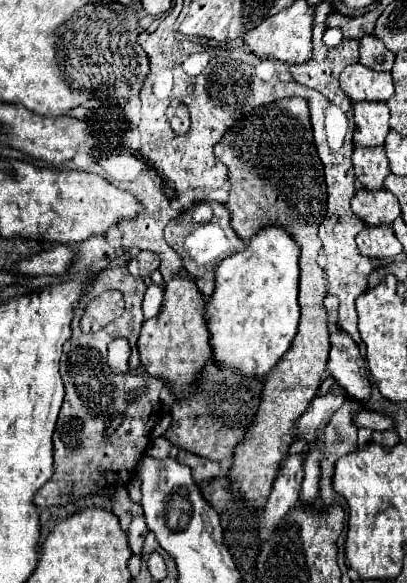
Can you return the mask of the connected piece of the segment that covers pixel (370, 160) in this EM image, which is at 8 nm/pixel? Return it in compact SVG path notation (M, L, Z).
M355 147L353 167L355 167L355 177L369 191L381 189L385 177L391 173L383 147L367 147L367 149Z

